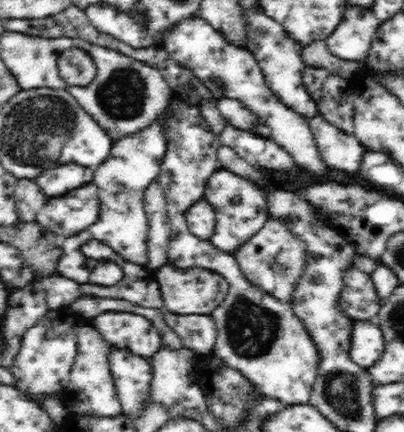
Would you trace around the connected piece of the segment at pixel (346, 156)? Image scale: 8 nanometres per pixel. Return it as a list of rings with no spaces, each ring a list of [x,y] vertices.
[[[319,113],[305,120],[308,121],[313,137],[316,138],[321,157],[332,166],[332,169],[348,173],[358,171],[366,149],[357,137],[332,125]]]

